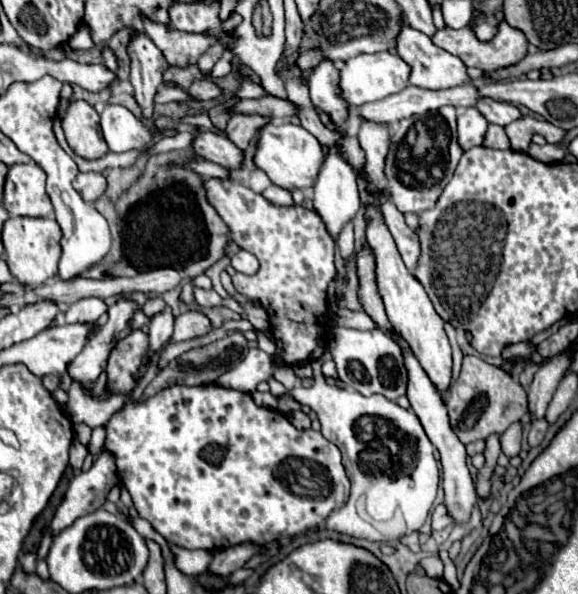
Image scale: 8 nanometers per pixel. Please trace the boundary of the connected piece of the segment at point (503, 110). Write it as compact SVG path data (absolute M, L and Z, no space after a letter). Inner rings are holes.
M479 98L475 108L487 118L487 122L493 122L499 126L507 126L509 122L513 122L521 116L521 112L513 104L491 100L491 98Z

